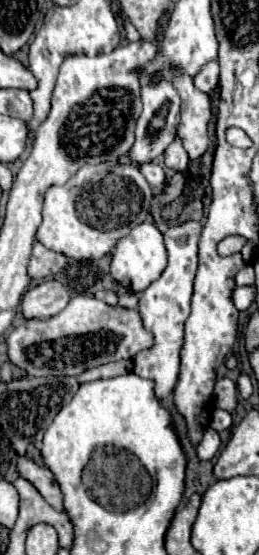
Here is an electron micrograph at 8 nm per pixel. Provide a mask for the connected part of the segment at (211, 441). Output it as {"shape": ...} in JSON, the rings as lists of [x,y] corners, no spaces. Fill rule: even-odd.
{"shape":[[[208,428],[208,430],[204,432],[202,442],[200,442],[198,448],[196,448],[196,454],[198,454],[200,460],[210,460],[210,458],[214,458],[214,454],[218,452],[218,448],[220,448],[220,436],[218,436],[216,430]]]}

